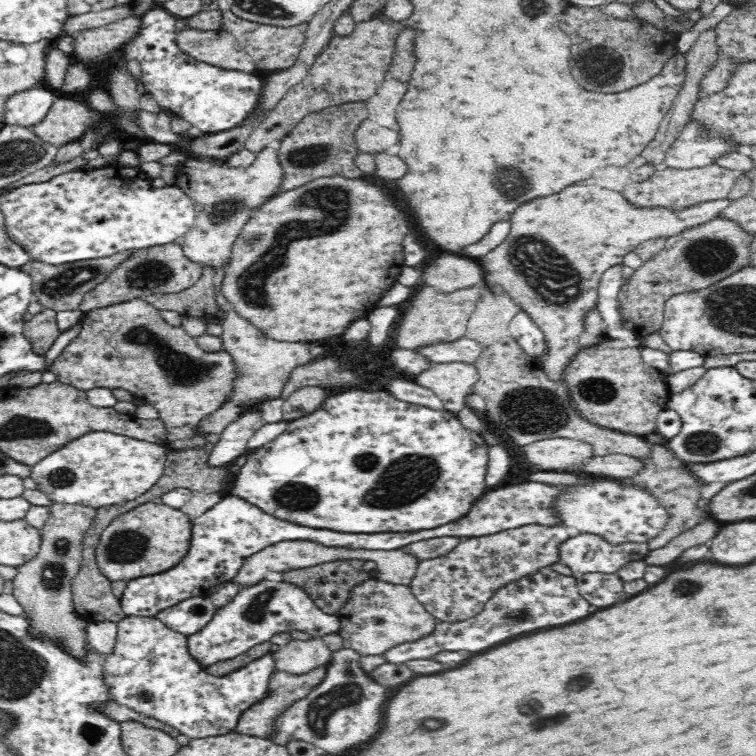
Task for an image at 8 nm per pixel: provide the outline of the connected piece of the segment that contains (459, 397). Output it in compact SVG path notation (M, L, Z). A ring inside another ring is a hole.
M462 362L436 363L430 370L425 370L414 378L420 386L434 391L444 403L444 408L452 412L460 412L467 405L466 399L469 394L473 394L472 386L478 379L475 365Z

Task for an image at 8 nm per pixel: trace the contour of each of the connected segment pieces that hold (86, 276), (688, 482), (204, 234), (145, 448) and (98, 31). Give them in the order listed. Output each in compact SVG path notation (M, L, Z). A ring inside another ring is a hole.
M122 252L109 257L69 262L67 265L60 266L52 266L50 263L31 260L23 264L19 269L31 276L34 294L44 309L52 309L56 312L73 311L79 309L84 294L90 293L101 282L104 282L104 279L109 274L112 274L112 271L115 271L121 262L130 258L130 255L130 252Z
M653 444L651 455L642 461L645 467L635 477L624 479L624 481L633 482L636 486L649 490L668 509L668 515L670 515L668 526L654 540L647 543L650 550L662 548L686 530L712 519L710 511L706 512L700 506L700 502L703 501L700 490L706 482L698 480L690 473L667 445Z
M266 147L258 153L256 162L246 167L217 166L212 162L191 159L180 164L178 169L179 173L176 175L174 186L180 187L192 199L196 209L196 218L192 230L186 236L176 238L173 243L180 245L186 258L189 258L192 262L201 264L203 267L226 270L232 254L232 245L246 221L252 217L250 214L272 197L286 191L280 188L284 176L282 163L280 163L280 152L271 147Z
M90 431L31 466L30 478L53 504L74 504L96 510L132 502L150 490L164 474L168 452L166 446L111 432Z
M130 16L100 27L67 34L74 42L70 57L73 63L84 63L85 67L100 63L113 51L132 41L140 31L140 26L141 19Z

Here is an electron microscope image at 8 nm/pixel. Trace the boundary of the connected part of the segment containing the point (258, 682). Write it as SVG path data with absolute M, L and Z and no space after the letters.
M124 617L118 625L118 636L112 651L105 658L104 680L111 698L122 706L149 716L175 728L188 738L208 738L228 734L242 713L269 695L269 680L277 670L272 655L254 659L240 670L227 675L208 674L208 671L188 653L187 636L168 628L154 617Z

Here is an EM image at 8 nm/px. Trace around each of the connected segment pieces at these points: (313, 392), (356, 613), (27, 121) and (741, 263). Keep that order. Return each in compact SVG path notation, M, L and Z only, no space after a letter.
M305 386L296 390L283 400L283 420L290 422L308 416L312 411L318 410L329 396L326 389L318 386Z
M375 577L355 586L348 602L337 615L341 622L339 635L344 641L343 648L364 656L383 655L394 646L428 638L438 623L412 594L408 585L391 584Z
M44 86L18 92L5 103L4 122L31 128L46 116L55 100L54 94Z
M718 215L708 222L692 226L667 238L664 248L637 268L621 288L619 311L625 327L639 339L659 332L664 305L676 294L702 290L747 267L751 259L754 232L744 230L737 222Z

